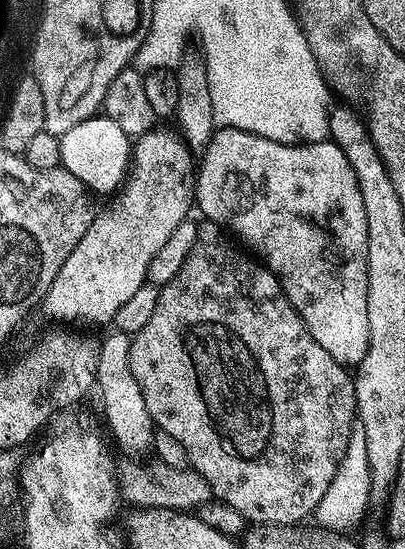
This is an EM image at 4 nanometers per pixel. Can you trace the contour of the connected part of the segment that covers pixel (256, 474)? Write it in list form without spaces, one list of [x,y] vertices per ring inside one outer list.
[[[206,229],[201,231],[197,245],[184,262],[184,268],[176,272],[169,284],[159,289],[156,308],[152,311],[148,324],[144,324],[144,328],[140,328],[140,332],[131,337],[130,371],[132,376],[136,376],[136,384],[140,384],[140,392],[144,392],[144,404],[148,404],[148,412],[155,427],[161,433],[163,430],[168,437],[175,438],[190,453],[189,465],[208,482],[217,501],[232,504],[232,508],[236,508],[236,512],[240,512],[240,516],[244,516],[250,524],[297,527],[305,518],[309,519],[313,515],[324,492],[328,492],[328,484],[332,484],[332,476],[336,476],[340,460],[344,460],[358,408],[354,395],[354,379],[347,367],[332,360],[332,356],[328,356],[328,352],[324,352],[324,348],[320,348],[316,340],[312,340],[312,332],[308,332],[304,320],[296,312],[296,308],[292,308],[288,296],[282,291],[278,275],[273,274],[249,253],[241,254],[236,247],[221,242],[217,229]]]

